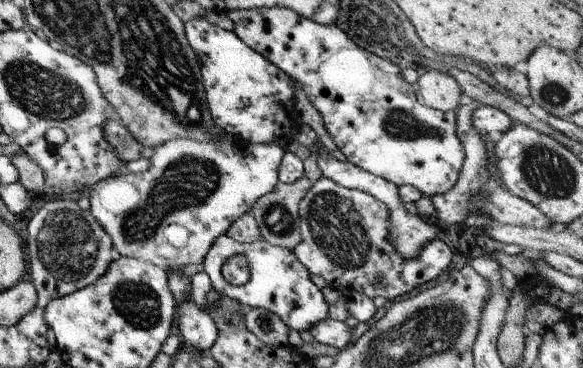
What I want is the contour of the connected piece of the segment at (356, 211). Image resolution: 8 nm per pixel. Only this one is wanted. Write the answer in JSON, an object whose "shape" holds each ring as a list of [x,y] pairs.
{"shape":[[[320,176],[312,183],[310,189],[298,202],[297,212],[301,240],[292,250],[295,258],[308,270],[308,273],[320,275],[328,285],[341,293],[352,291],[364,293],[370,299],[376,295],[387,300],[394,299],[422,283],[428,283],[430,279],[445,275],[453,267],[450,262],[450,249],[438,238],[432,238],[422,245],[415,258],[401,258],[389,238],[388,208],[366,192],[346,189],[327,177]]]}

